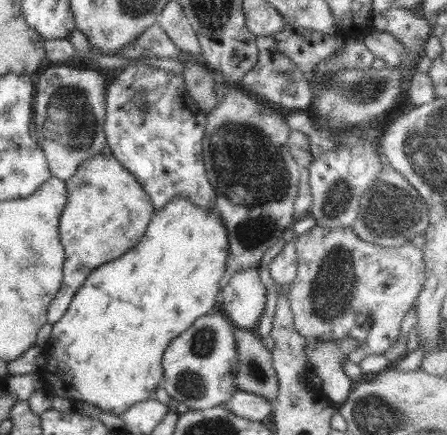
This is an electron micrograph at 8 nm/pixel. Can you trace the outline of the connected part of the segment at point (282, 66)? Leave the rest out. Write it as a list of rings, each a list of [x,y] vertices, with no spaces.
[[[257,36],[257,48],[259,56],[254,67],[244,75],[239,86],[246,93],[255,97],[264,98],[270,105],[276,105],[280,109],[288,110],[309,110],[313,103],[314,95],[309,83],[308,73],[300,71],[276,45],[273,37]]]

